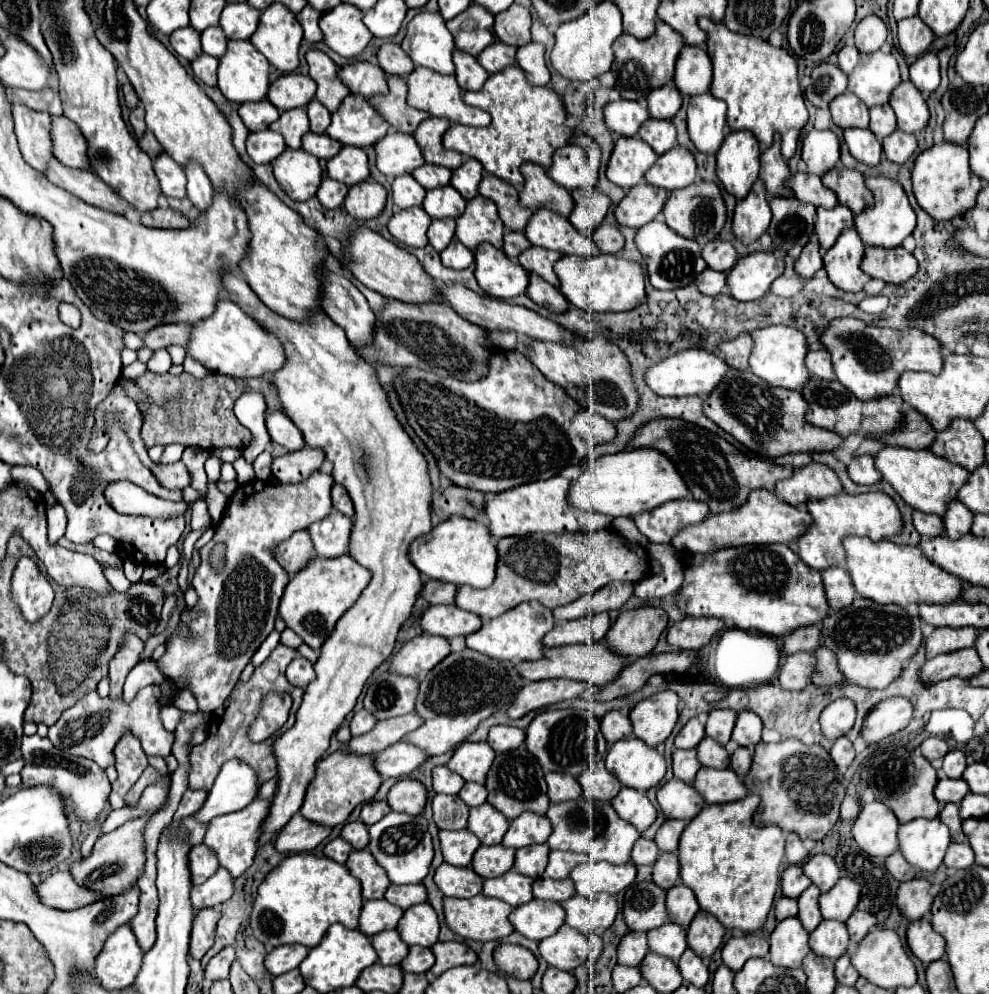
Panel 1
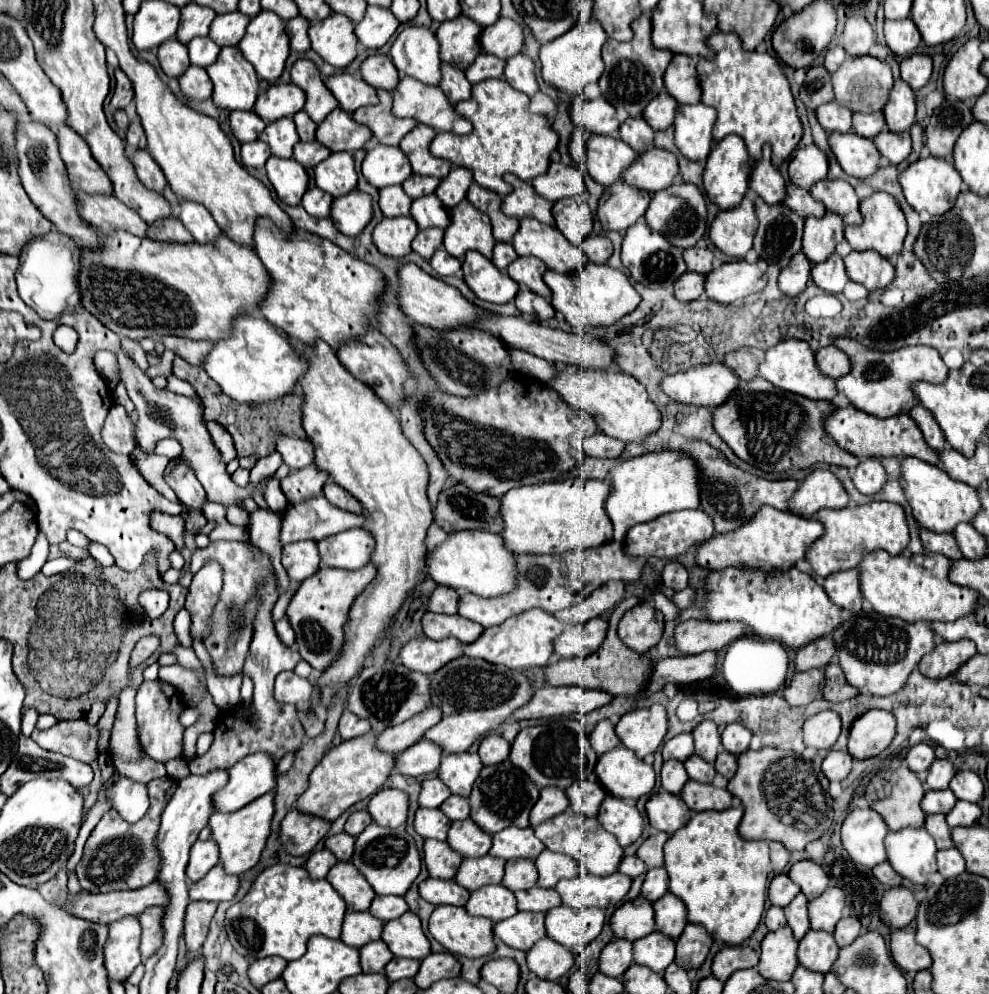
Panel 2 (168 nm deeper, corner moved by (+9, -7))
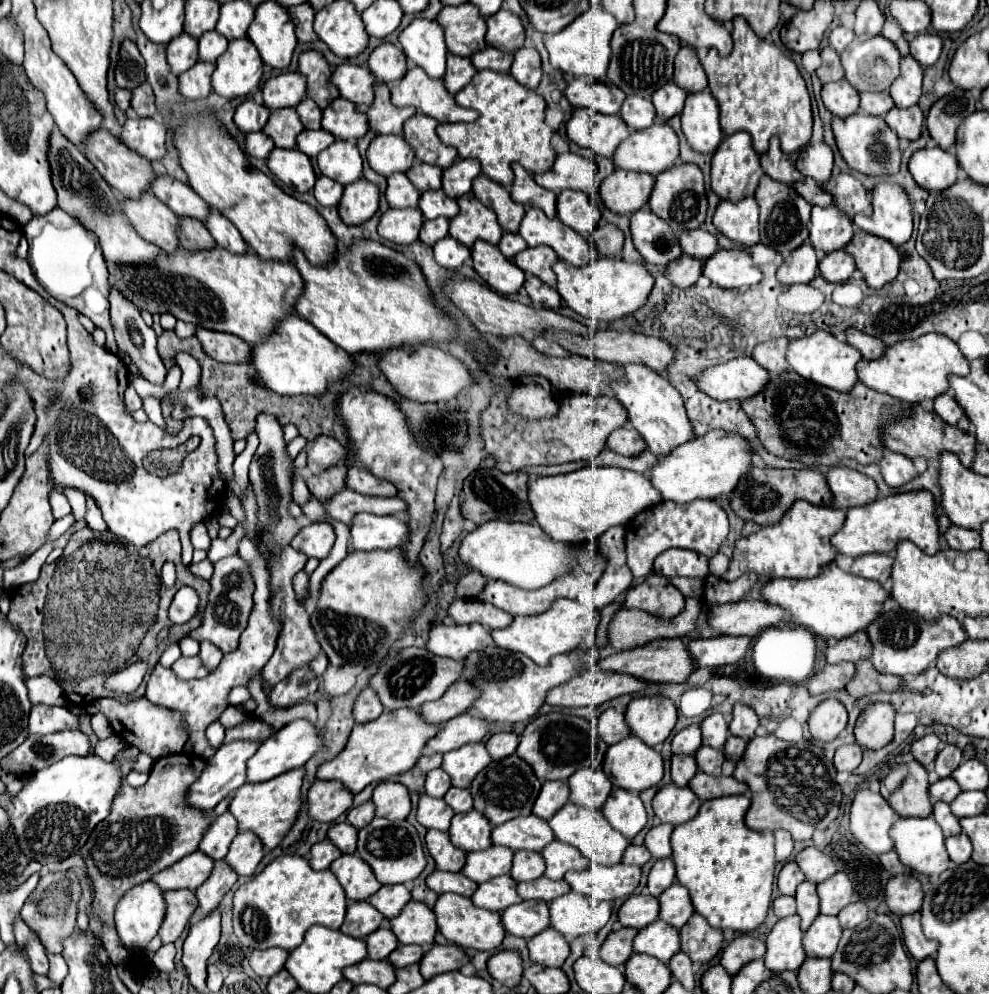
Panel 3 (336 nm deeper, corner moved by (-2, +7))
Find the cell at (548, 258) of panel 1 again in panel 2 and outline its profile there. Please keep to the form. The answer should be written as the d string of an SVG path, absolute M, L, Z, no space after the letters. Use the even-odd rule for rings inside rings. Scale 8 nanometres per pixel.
M536 256L516 258L508 266L508 276L512 280L516 280L518 284L528 286L530 290L534 290L536 294L540 294L542 298L550 298L550 288L542 280L544 272L546 272L546 264L540 258L536 258Z

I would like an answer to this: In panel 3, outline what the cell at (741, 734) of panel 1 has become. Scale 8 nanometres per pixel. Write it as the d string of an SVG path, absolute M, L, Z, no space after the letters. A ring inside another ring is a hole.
M745 704L733 706L733 720L729 724L729 732L733 736L739 736L743 740L751 740L755 736L757 726L759 726L759 718L753 708L749 708Z

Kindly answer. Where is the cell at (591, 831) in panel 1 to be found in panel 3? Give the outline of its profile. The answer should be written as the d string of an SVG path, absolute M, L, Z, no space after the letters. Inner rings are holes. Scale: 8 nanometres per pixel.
M565 804L551 820L549 826L555 834L557 840L567 842L569 846L575 846L583 856L587 856L591 860L591 864L603 864L603 866L613 866L621 862L621 856L625 852L625 848L629 846L627 838L623 838L623 834L615 832L611 828L611 824L605 820L605 816L599 810L591 810L591 808L579 808L575 804Z

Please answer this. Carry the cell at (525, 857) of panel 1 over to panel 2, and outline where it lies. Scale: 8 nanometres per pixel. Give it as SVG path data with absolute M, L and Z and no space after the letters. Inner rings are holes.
M512 858L506 862L506 874L502 884L512 890L528 890L532 886L536 886L538 880L538 870L534 866L534 860L530 858Z

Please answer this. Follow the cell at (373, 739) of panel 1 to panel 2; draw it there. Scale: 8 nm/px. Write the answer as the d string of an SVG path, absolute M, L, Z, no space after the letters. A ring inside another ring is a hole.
M426 708L422 710L422 714L416 714L416 718L410 718L408 722L402 722L400 726L388 728L382 734L378 734L376 746L382 752L396 756L404 752L408 746L416 744L424 736L424 730L432 728L436 722L440 722L440 710Z

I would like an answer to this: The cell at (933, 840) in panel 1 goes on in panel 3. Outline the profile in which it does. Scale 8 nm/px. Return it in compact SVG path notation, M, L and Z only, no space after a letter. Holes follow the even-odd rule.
M933 816L927 818L899 818L889 836L895 842L899 860L917 874L939 876L951 866L943 844L943 834Z

